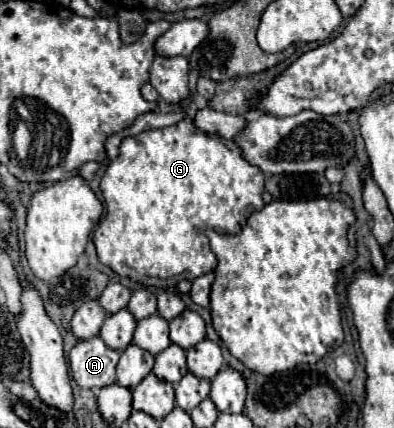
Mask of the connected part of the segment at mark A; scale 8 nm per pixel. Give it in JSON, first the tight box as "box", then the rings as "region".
{"box":[69,337,119,389],"region":[[[101,337],[79,341],[69,353],[73,379],[83,389],[101,389],[115,383],[119,351],[105,345]]]}

